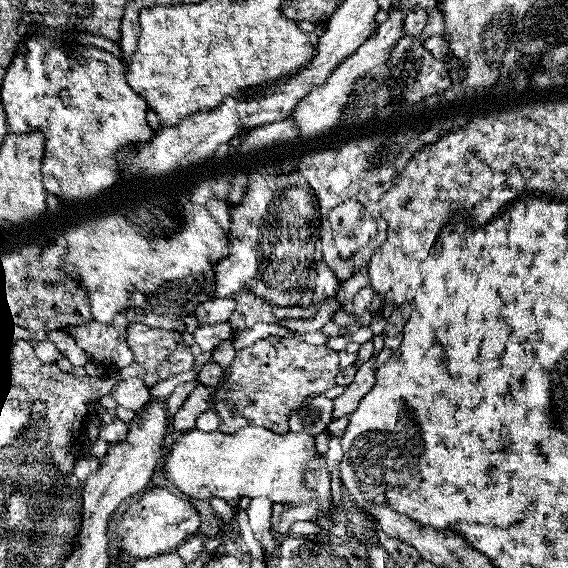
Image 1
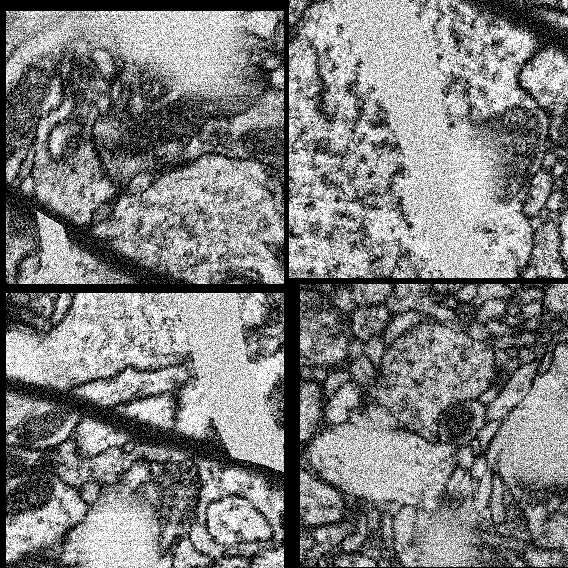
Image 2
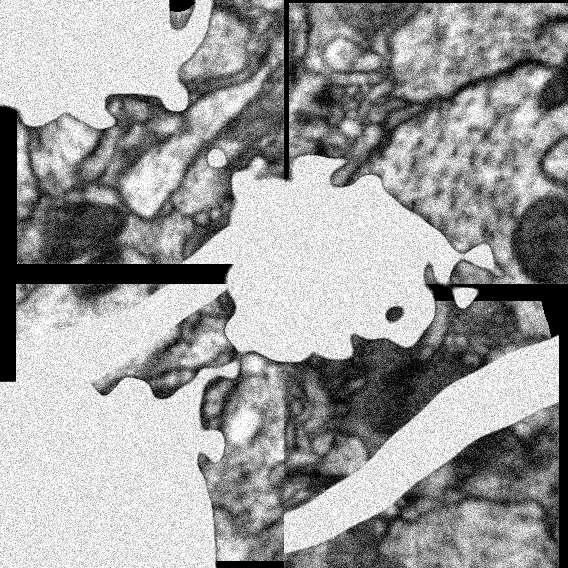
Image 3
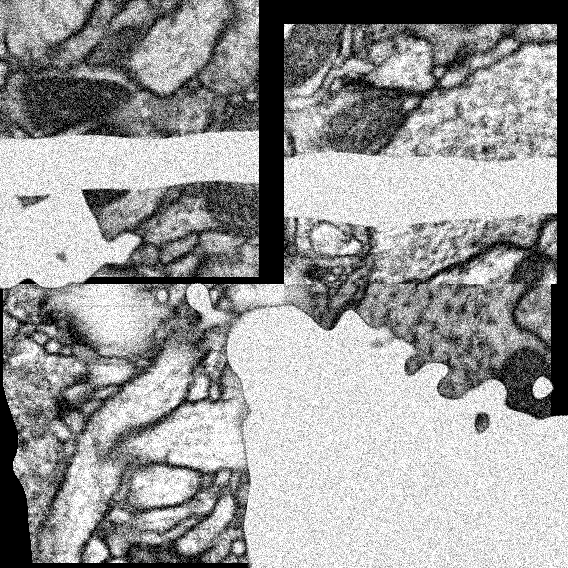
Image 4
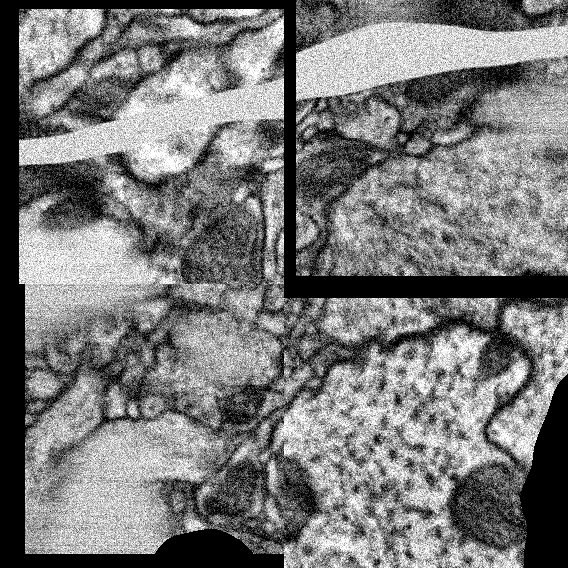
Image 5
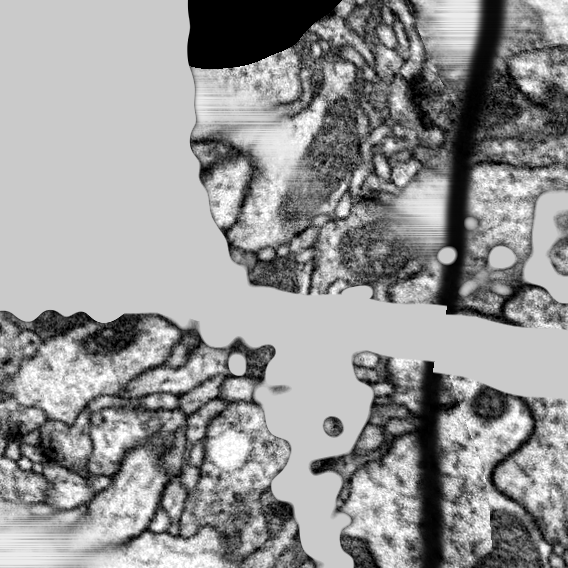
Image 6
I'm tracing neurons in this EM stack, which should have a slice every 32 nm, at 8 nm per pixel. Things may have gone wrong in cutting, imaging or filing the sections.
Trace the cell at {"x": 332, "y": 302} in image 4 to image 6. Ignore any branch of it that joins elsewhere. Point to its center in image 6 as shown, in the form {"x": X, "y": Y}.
{"x": 373, "y": 436}

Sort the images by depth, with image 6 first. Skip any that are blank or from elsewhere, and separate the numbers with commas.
6, 3, 4, 5, 2, 1

